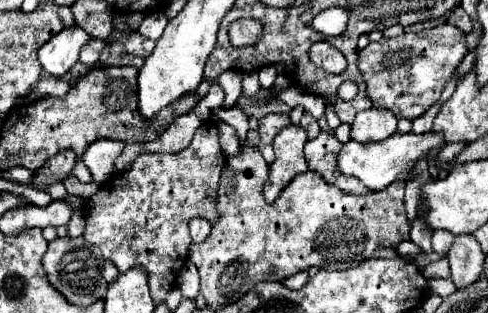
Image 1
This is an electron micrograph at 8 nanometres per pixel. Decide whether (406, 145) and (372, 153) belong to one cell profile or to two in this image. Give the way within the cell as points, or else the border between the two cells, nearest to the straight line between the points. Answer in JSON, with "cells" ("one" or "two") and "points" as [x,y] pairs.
{"cells":"one","points":[[389,156]]}

